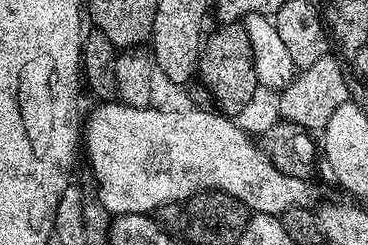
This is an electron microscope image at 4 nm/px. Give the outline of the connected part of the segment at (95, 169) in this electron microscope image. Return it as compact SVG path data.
M103 101L98 104L99 108L96 109L95 112L92 113L91 116L86 116L85 119L85 151L87 147L87 159L91 162L91 171L95 174L95 182L94 186L97 188L97 194L99 196L99 201L101 205L105 207L105 209L109 212L111 216L116 215L145 215L148 213L158 212L159 207L161 205L169 205L170 203L183 203L184 201L191 198L192 195L196 195L198 191L224 191L225 193L229 193L233 197L237 197L237 201L241 201L247 207L248 212L258 213L261 215L277 215L282 216L283 212L288 211L289 209L293 209L294 207L311 207L313 201L311 201L311 183L305 179L298 179L297 177L289 177L289 173L281 173L281 169L277 169L277 165L273 165L273 161L267 156L267 152L263 150L262 146L258 142L255 143L250 139L249 136L246 135L245 132L242 131L241 128L238 127L236 120L234 118L228 117L222 113L214 113L213 115L209 111L162 111L158 105L152 105L149 107L130 107L129 105L125 105L124 103L118 101Z

